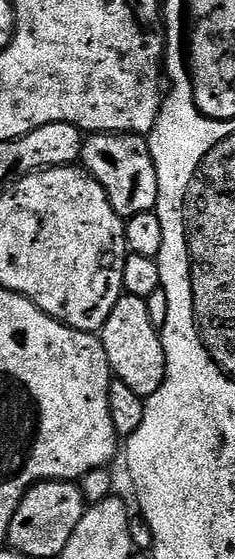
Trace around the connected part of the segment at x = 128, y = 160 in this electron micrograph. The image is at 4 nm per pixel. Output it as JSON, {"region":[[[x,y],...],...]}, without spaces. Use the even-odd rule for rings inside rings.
{"region":[[[90,133],[82,141],[80,165],[107,192],[111,208],[126,220],[148,214],[157,209],[159,180],[149,143],[140,134],[95,134]]]}

